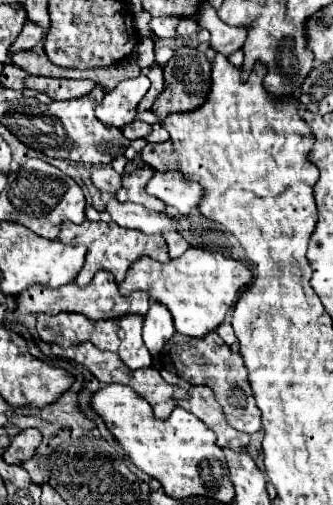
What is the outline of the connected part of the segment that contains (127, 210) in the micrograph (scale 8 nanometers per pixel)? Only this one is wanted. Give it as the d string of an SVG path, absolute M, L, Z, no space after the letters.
M108 199L106 203L106 213L110 219L124 227L124 229L138 229L142 233L154 235L154 233L168 233L168 231L178 231L178 221L172 219L166 213L154 213L148 211L142 205L132 205L132 203L118 203L118 199Z

